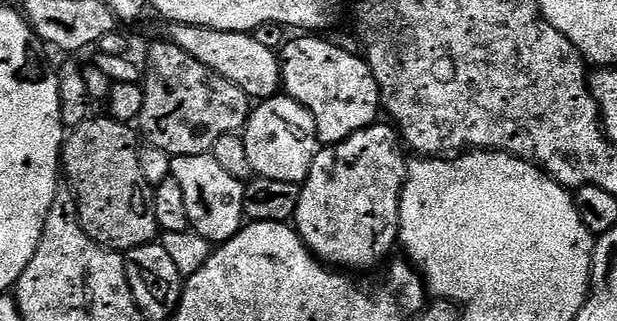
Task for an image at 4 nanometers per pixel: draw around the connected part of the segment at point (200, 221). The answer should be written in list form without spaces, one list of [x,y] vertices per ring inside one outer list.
[[[211,153],[173,157],[171,177],[178,179],[182,195],[186,195],[186,211],[191,232],[213,243],[229,241],[245,224],[244,186],[241,178],[230,175]]]

